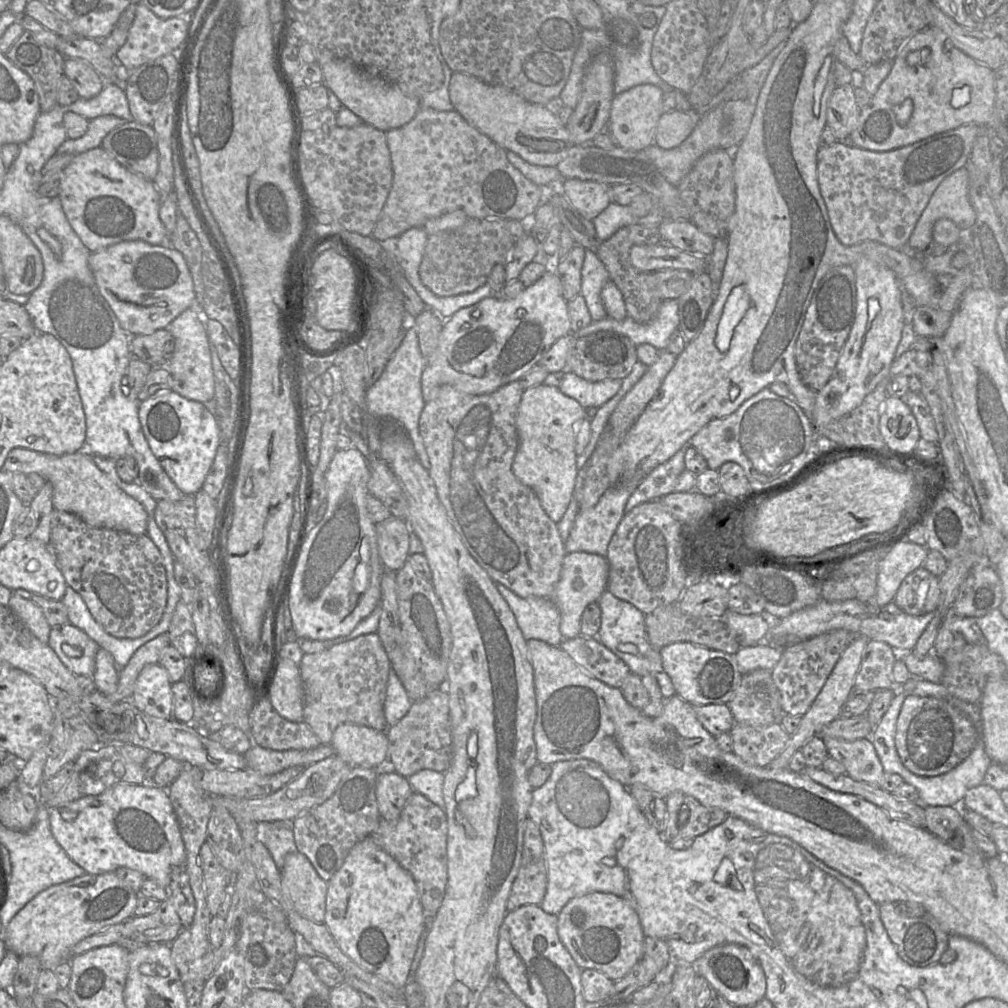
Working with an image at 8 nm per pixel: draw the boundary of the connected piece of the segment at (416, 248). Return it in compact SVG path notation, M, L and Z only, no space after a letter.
M413 227L402 233L391 243L383 244L386 245L386 252L389 253L402 270L416 292L420 294L423 294L422 292L429 292L434 297L441 297L427 288L419 275L419 268L427 240L428 234L422 227Z

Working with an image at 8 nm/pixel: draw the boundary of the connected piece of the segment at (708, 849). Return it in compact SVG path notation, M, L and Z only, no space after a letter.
M575 759L557 761L551 766L552 772L548 780L541 787L533 790L532 802L528 809L528 818L538 826L544 843L548 884L540 906L545 912L558 915L570 900L591 892L613 893L625 899L636 910L645 937L658 938L667 943L672 963L693 964L706 951L722 944L738 944L748 948L766 970L769 977L768 997L773 1001L777 998L773 997L775 983L779 983L779 981L772 962L777 960L783 965L793 966L799 972L799 974L792 974L789 969L786 969L786 972L781 973L784 983L789 980L799 980L799 977L806 977L821 986L838 987L856 977L866 946L866 936L853 892L839 880L810 863L800 852L782 844L782 837L767 833L740 818L728 815L721 824L694 838L693 844L689 848L675 850L664 840L662 834L649 824L628 788L611 778L597 763L589 759Z

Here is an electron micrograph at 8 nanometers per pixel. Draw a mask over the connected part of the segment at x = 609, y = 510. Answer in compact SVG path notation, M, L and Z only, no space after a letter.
M624 481L607 490L599 502L592 508L579 511L571 528L570 535L565 542L566 552L588 552L606 557L609 542L625 515L625 505L640 482Z

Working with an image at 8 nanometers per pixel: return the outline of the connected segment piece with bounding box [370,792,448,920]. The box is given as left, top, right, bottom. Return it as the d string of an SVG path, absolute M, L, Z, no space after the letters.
M414 792L395 821L380 819L372 839L413 877L426 916L434 917L440 908L448 880L448 822L443 809L424 795Z

